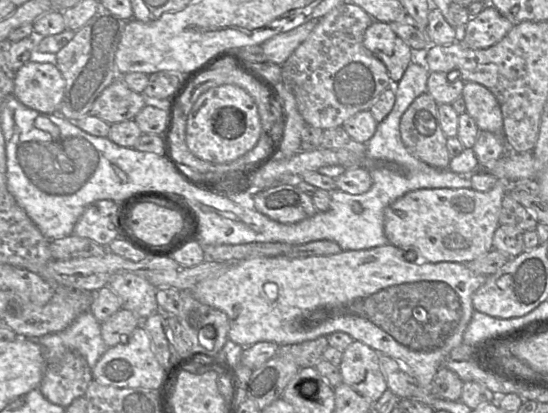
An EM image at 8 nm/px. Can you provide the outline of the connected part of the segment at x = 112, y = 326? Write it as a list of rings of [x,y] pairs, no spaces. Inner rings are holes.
[[[121,308],[101,325],[101,335],[110,347],[120,344],[142,324],[142,320],[130,310]]]

